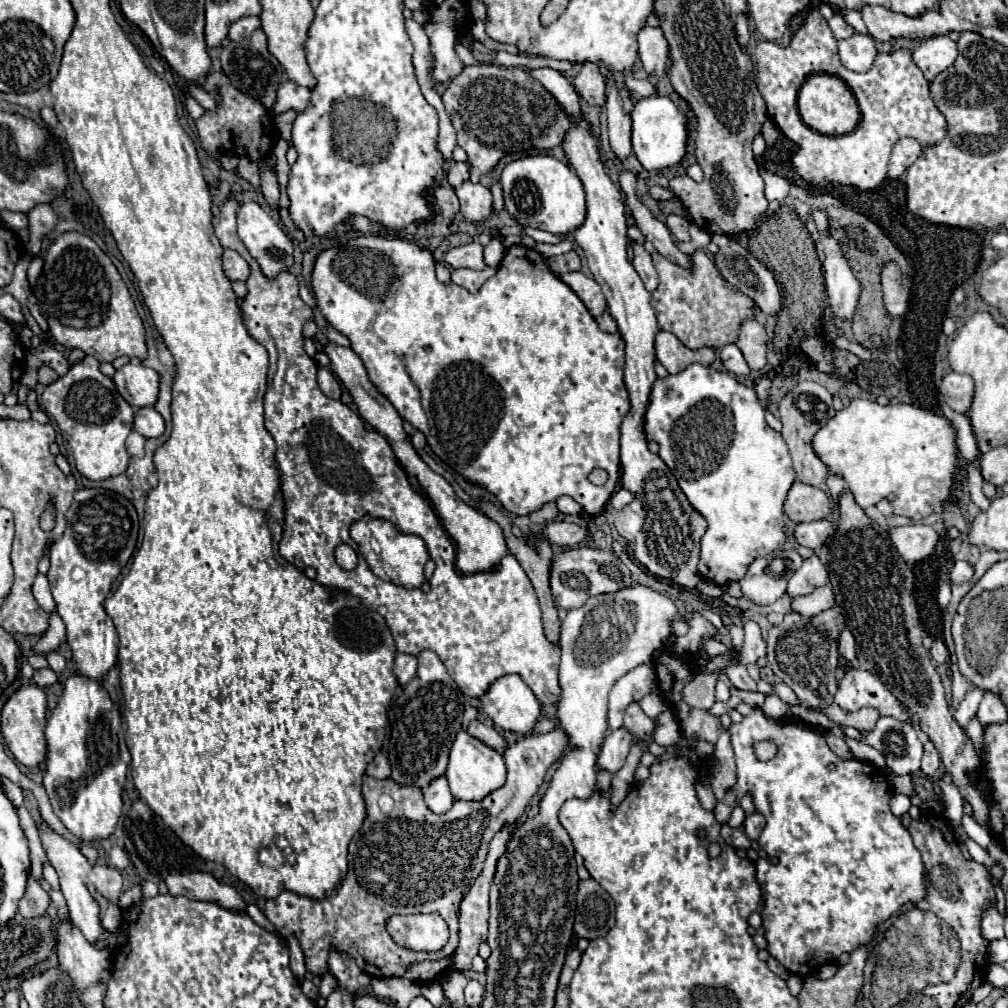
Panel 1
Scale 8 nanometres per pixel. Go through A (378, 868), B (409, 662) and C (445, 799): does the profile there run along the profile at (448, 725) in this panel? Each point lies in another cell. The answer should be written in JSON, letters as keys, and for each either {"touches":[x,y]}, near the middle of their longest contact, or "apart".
{"A":{"touches":[403,784]},"B":{"touches":[413,676]},"C":{"touches":[431,780]}}

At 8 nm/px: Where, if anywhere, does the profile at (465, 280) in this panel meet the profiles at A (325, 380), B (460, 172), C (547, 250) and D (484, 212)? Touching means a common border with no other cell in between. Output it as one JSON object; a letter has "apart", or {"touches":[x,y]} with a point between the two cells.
{"A":"apart","B":"apart","C":"apart","D":"apart"}

